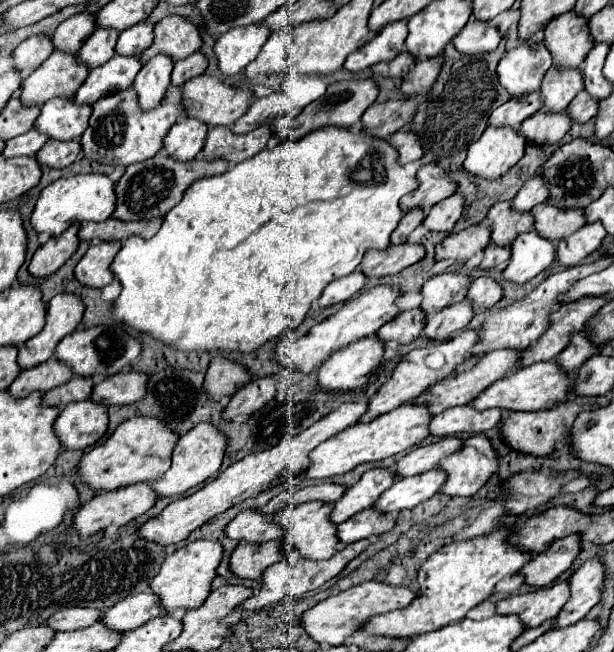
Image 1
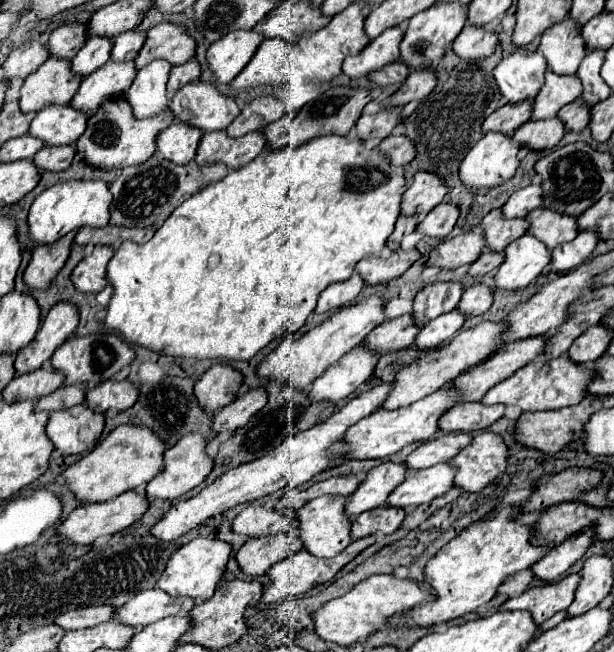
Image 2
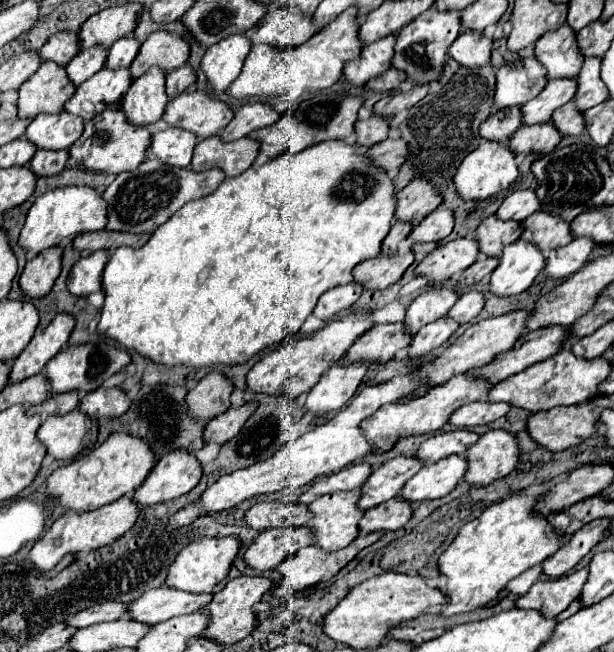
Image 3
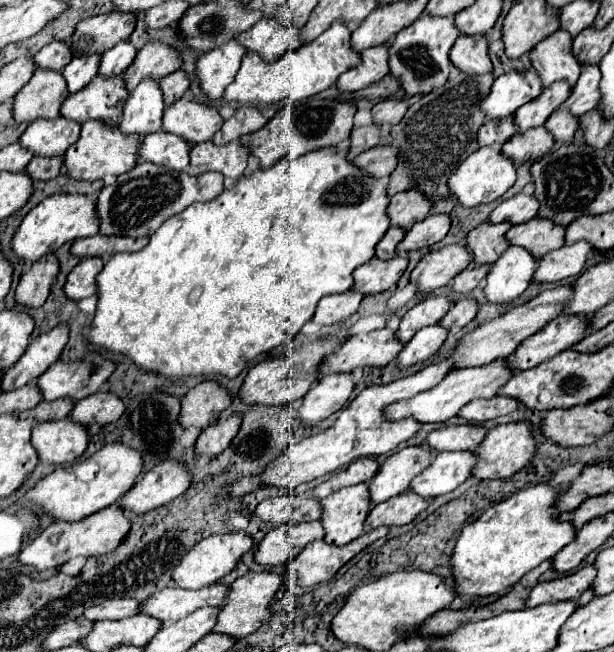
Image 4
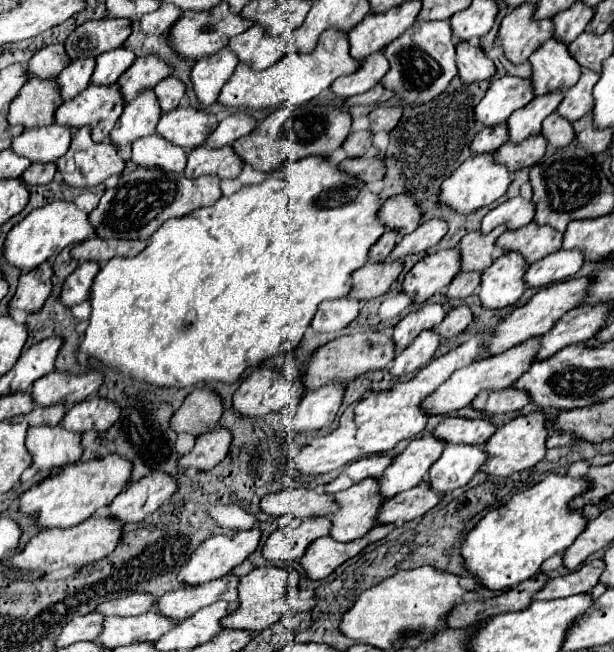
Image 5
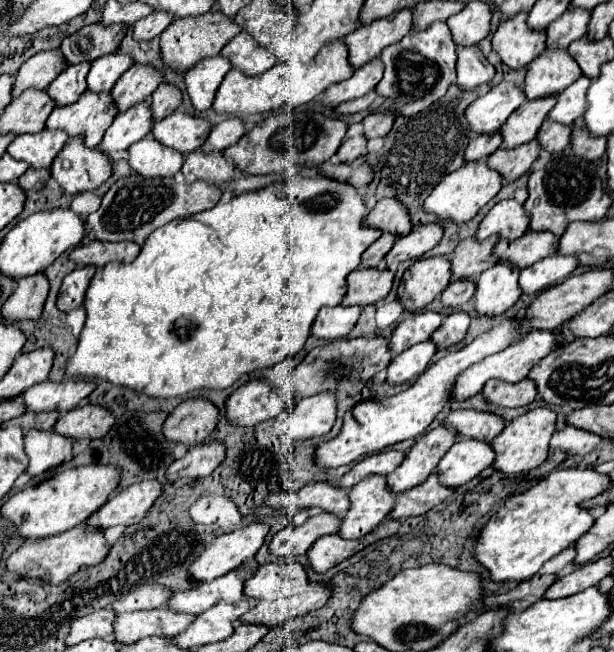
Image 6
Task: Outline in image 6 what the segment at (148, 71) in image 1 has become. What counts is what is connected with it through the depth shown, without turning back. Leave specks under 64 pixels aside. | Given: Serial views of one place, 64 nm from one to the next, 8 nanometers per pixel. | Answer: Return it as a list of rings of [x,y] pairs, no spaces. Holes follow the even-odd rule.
[[[148,102],[134,104],[126,112],[118,114],[108,132],[104,134],[104,140],[100,144],[100,150],[104,150],[108,156],[114,152],[128,150],[136,140],[148,136],[152,132],[154,120],[152,120],[152,108]]]

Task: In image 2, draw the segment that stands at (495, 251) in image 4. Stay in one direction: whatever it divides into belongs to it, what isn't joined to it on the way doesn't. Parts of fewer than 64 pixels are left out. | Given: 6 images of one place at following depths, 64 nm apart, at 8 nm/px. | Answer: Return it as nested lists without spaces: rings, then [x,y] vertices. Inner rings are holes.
[[[494,208],[484,216],[482,228],[484,228],[486,246],[490,250],[502,252],[512,240],[516,240],[516,238],[520,238],[522,234],[528,232],[530,222],[526,218],[508,220],[508,218],[504,218],[502,208]]]

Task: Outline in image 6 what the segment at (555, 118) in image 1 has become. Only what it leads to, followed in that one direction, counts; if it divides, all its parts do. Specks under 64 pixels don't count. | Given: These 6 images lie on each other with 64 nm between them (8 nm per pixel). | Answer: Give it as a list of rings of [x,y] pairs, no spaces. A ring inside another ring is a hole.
[[[532,140],[518,148],[498,148],[492,156],[488,156],[488,166],[502,172],[506,182],[512,182],[528,172],[532,162],[538,158],[540,144],[536,142],[538,140]]]

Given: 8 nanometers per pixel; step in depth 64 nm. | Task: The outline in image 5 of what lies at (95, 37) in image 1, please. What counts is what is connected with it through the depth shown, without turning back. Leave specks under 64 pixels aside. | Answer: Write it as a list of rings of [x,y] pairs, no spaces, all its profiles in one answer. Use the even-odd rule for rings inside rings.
[[[86,58],[86,60],[72,60],[60,74],[58,74],[58,84],[60,84],[60,92],[64,100],[74,98],[76,94],[80,94],[92,78],[96,60],[94,58]]]

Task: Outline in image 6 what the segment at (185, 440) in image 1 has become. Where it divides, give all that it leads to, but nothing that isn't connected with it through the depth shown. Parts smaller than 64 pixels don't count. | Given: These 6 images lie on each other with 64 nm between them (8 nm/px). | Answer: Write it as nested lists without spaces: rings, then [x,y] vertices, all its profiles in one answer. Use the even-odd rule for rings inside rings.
[[[142,480],[132,484],[126,490],[116,492],[116,496],[112,496],[98,512],[94,512],[86,524],[102,530],[116,524],[136,524],[156,504],[156,500],[162,496],[162,490],[164,486],[158,480]]]

